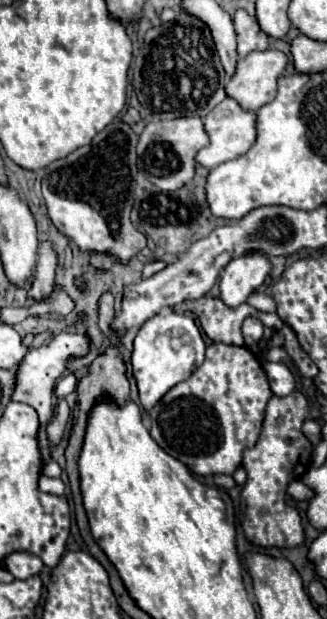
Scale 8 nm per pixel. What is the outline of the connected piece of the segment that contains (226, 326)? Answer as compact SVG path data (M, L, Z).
M200 298L200 300L188 300L186 308L200 320L204 332L214 342L222 344L236 344L242 346L242 320L246 316L258 316L262 324L272 330L280 330L284 322L276 314L264 314L252 308L250 304L242 304L238 308L228 308L220 298Z

